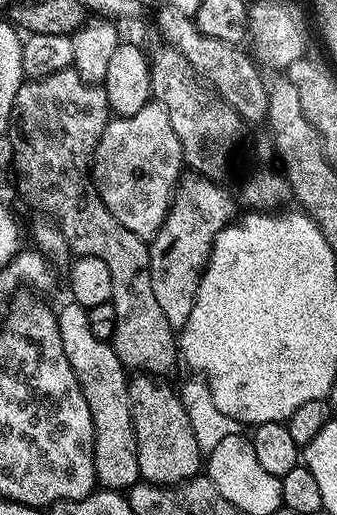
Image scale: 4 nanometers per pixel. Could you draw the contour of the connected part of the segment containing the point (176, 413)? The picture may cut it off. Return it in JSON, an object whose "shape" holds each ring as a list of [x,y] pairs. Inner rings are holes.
{"shape":[[[134,374],[129,381],[141,479],[148,484],[179,484],[199,475],[204,468],[204,454],[196,446],[196,434],[192,434],[192,422],[188,422],[179,389],[158,374]]]}

